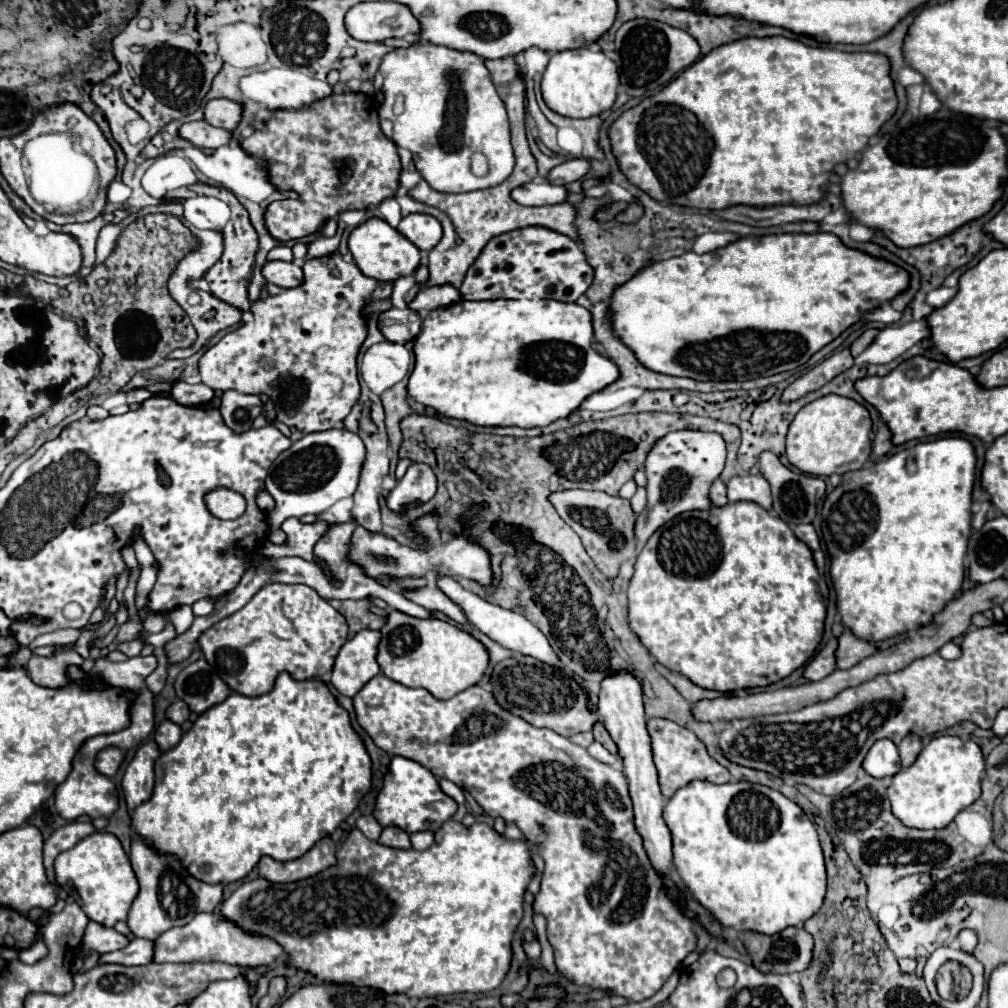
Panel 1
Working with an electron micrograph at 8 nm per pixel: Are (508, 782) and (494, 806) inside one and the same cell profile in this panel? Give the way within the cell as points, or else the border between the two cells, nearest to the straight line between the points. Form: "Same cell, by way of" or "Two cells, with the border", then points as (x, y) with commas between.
Same cell, by way of (496, 805)

